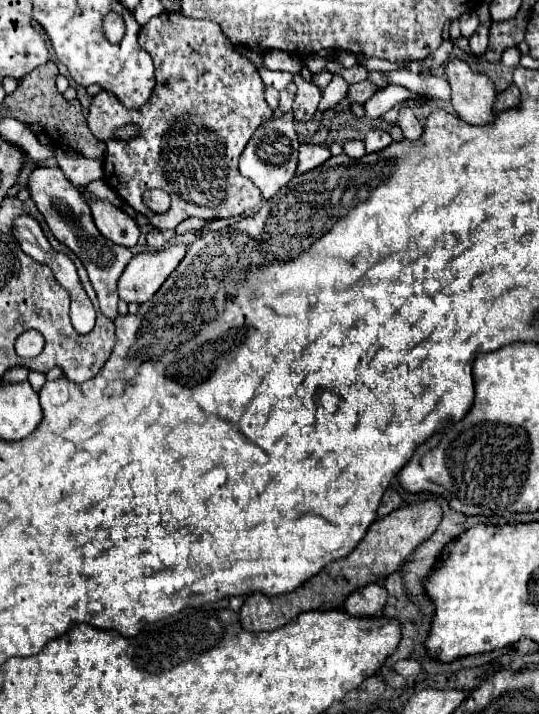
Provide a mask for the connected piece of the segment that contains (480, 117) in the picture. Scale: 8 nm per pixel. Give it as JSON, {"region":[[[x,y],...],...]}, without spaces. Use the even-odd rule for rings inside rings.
{"region":[[[449,60],[445,64],[445,78],[451,86],[451,104],[459,118],[469,124],[493,122],[495,88],[493,82],[475,72],[465,60]]]}

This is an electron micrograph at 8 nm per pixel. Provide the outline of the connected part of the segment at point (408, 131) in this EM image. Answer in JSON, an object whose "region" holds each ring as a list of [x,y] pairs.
{"region":[[[401,104],[401,108],[399,108],[397,126],[403,130],[405,138],[409,138],[409,140],[419,140],[419,138],[421,138],[423,126],[417,122],[417,118],[415,118],[413,110],[409,110],[409,106],[407,106],[407,104]]]}

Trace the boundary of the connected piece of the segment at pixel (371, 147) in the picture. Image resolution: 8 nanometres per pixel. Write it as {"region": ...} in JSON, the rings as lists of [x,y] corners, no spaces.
{"region":[[[369,130],[365,134],[365,148],[367,152],[375,152],[375,150],[381,150],[381,148],[387,148],[391,144],[391,136],[387,130]]]}

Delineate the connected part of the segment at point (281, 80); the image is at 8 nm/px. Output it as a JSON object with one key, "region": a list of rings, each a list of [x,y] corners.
{"region":[[[259,68],[259,74],[261,74],[261,78],[263,78],[263,82],[265,82],[265,86],[273,86],[273,88],[277,88],[277,90],[283,90],[289,82],[291,82],[291,74],[287,74],[287,72],[271,72],[271,70],[267,70],[267,68]]]}

